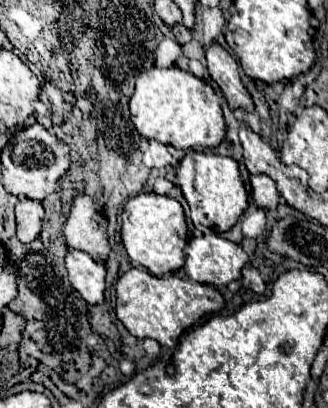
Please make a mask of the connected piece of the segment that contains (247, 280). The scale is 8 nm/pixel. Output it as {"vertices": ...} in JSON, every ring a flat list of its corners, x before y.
{"vertices":[[252,264,244,266,244,270,242,270,242,282,244,282,246,288,250,288,256,294,264,294,264,290,266,290,266,284,264,284,258,268,254,268]]}

